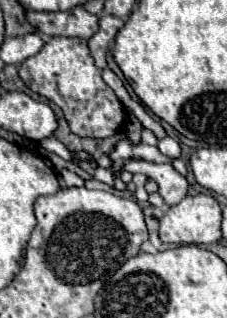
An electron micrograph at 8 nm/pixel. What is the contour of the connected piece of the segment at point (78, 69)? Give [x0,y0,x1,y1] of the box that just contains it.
[19,37,127,137]

